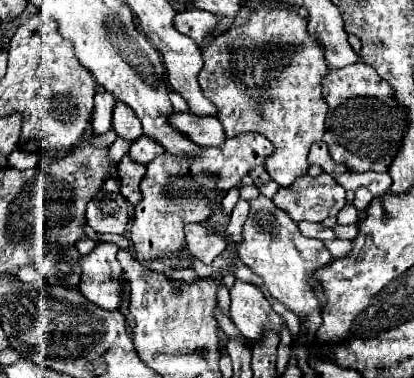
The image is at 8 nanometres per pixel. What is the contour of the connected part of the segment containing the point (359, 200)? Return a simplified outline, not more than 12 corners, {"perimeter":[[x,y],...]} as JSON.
{"perimeter":[[361,187],[355,191],[353,205],[359,217],[365,215],[373,195]]}

